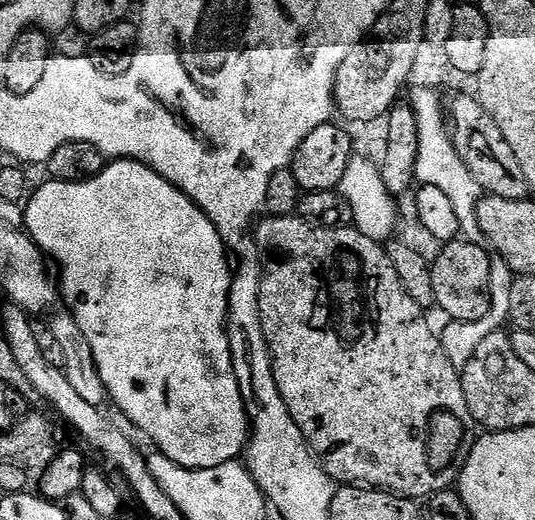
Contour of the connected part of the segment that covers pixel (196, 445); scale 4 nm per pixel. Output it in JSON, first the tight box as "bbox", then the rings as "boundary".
{"bbox":[23,158,250,470],"boundary":[[[121,158],[109,161],[104,171],[85,182],[48,180],[45,186],[40,186],[37,190],[35,187],[23,211],[26,233],[53,263],[56,261],[60,265],[58,286],[62,291],[62,302],[68,305],[65,306],[67,313],[71,314],[78,328],[82,328],[82,336],[86,336],[86,341],[90,343],[94,352],[94,362],[98,364],[102,382],[108,389],[111,401],[116,401],[117,408],[156,445],[153,447],[159,453],[174,460],[174,464],[191,470],[205,470],[237,461],[245,453],[248,444],[250,419],[246,404],[242,400],[238,376],[234,372],[234,360],[228,339],[228,301],[234,270],[230,265],[230,255],[224,248],[222,236],[218,236],[218,228],[214,228],[214,224],[202,212],[202,208],[189,200],[177,186],[170,184],[170,180],[166,180],[146,164],[133,162],[130,158]]]}

